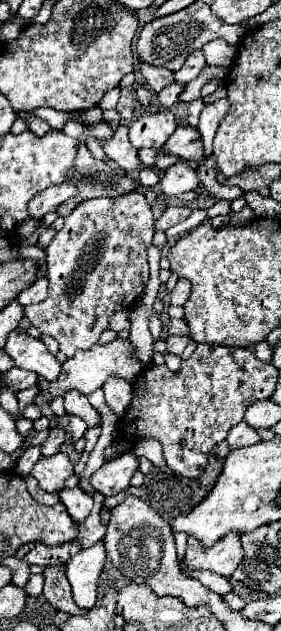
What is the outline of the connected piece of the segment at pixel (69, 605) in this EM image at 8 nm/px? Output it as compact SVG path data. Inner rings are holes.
M65 565L43 567L43 577L45 577L43 595L55 609L67 611L71 615L82 615L88 611L75 605L75 601L71 597L71 585L65 577Z

